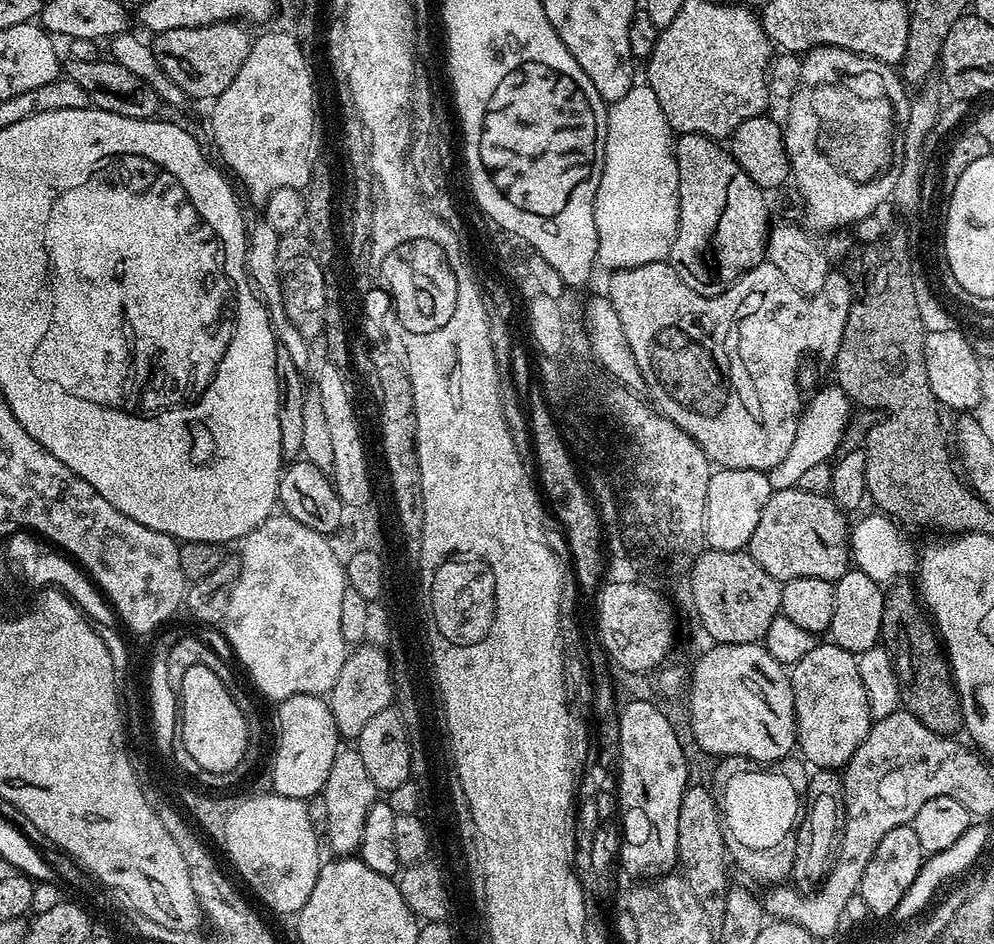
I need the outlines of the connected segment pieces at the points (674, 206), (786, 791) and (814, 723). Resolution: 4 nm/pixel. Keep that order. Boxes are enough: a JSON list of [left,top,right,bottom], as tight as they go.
[[594,82,680,270],[715,758,802,858],[791,642,874,770]]

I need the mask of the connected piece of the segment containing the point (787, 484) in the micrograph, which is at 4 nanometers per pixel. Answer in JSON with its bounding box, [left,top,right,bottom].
[768,386,850,489]

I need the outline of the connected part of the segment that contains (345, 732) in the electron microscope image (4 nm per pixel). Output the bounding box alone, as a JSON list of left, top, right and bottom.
[326,642,394,738]

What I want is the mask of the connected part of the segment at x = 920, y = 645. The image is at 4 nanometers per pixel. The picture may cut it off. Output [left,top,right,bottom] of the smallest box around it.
[880,583,964,737]

